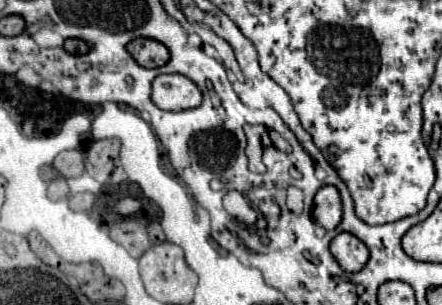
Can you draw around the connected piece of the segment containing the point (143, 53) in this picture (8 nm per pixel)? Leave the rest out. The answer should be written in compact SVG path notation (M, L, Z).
M136 38L136 40L128 42L126 50L144 68L158 68L170 60L168 48L162 42L152 40L152 38Z

